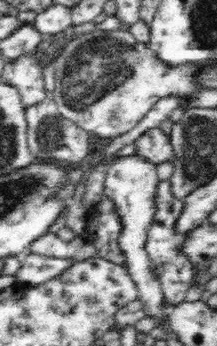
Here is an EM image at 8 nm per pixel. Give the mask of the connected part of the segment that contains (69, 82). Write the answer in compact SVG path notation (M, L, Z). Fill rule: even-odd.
M127 29L97 30L74 36L54 59L56 85L51 95L63 118L101 138L115 138L137 126L165 94L191 92L193 65L169 67Z

